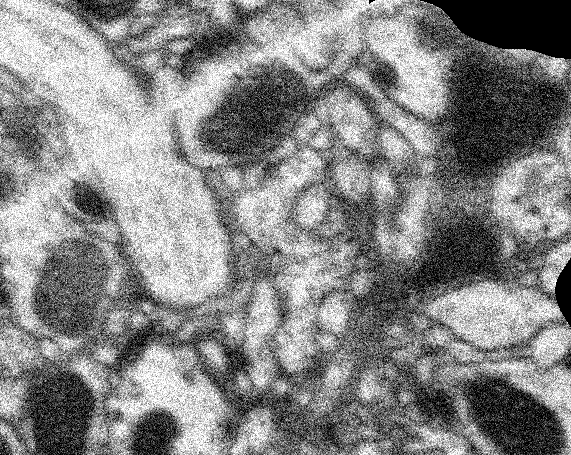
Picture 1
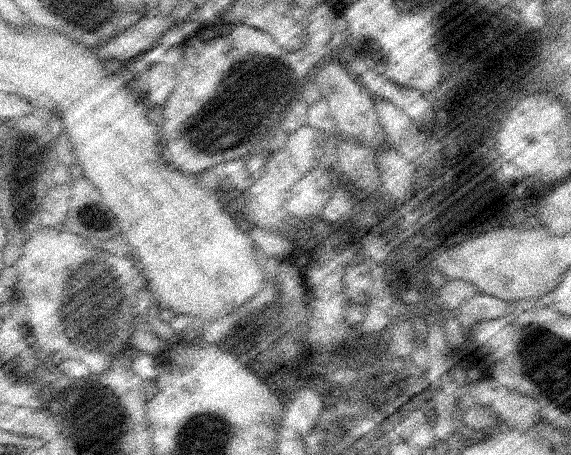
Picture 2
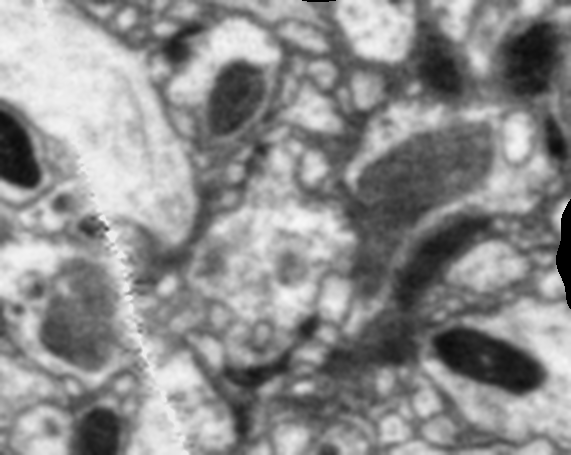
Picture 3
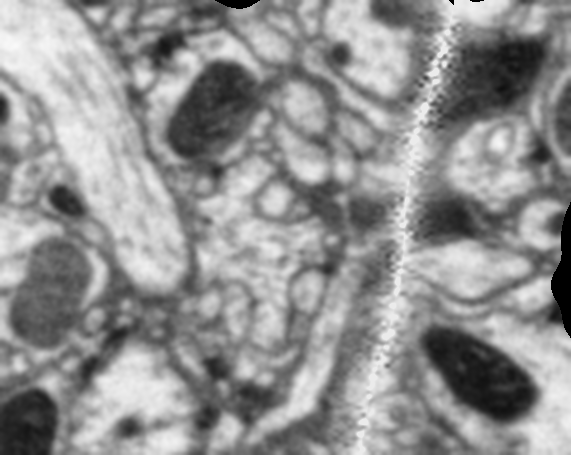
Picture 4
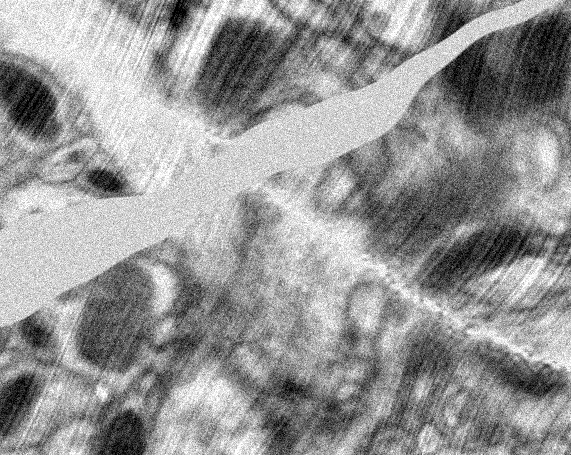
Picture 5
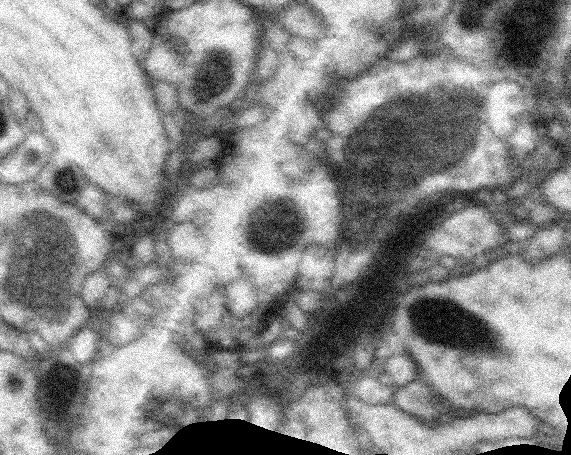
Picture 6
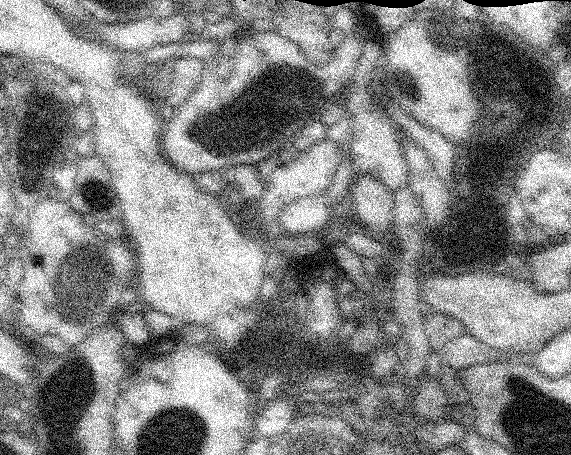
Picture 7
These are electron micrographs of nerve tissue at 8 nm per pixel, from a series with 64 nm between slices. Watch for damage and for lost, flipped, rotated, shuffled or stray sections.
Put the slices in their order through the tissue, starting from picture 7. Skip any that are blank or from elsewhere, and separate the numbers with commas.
7, 2, 1, 4, 5, 3, 6

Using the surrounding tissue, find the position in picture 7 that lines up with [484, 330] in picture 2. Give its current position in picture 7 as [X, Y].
[464, 372]

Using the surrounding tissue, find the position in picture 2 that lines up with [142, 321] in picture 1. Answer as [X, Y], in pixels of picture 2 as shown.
[166, 329]

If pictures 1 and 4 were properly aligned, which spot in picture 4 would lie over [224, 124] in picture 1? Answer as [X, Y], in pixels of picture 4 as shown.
[180, 127]

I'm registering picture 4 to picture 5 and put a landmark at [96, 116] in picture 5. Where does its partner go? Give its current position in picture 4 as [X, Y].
[55, 128]

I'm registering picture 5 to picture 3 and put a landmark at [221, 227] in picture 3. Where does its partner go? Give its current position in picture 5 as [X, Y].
[258, 239]

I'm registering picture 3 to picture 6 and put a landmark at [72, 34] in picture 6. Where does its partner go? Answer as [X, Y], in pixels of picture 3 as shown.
[90, 61]

